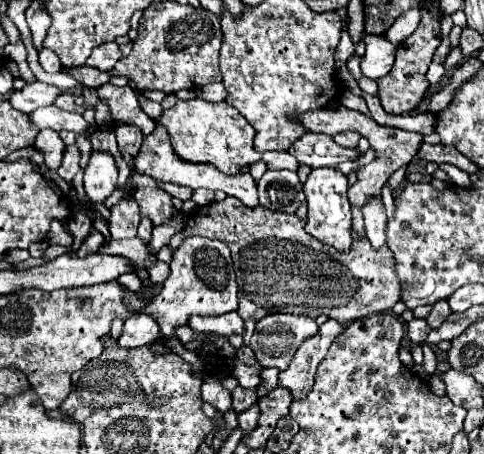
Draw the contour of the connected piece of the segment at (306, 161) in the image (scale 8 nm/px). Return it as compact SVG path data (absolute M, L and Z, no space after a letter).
M305 133L303 137L299 137L289 147L289 153L299 163L309 167L323 167L323 165L337 167L343 161L361 157L359 149L345 149L337 145L329 135L315 135L315 133Z

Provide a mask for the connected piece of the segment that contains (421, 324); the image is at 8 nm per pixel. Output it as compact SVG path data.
M411 319L407 323L407 337L413 345L423 345L431 327L425 323L425 319Z

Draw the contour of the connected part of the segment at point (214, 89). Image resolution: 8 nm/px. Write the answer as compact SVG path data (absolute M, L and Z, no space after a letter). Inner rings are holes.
M213 83L213 85L205 85L201 89L197 89L197 95L205 101L211 101L211 103L219 103L219 101L225 101L227 93L225 93L225 87L221 83Z

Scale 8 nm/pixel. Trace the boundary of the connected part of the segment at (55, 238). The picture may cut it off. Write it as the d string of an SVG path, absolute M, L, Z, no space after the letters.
M53 221L53 223L51 223L51 229L49 229L49 233L47 233L47 241L49 241L51 245L71 247L73 237L65 231L65 227L63 227L63 223L61 223L61 221Z

